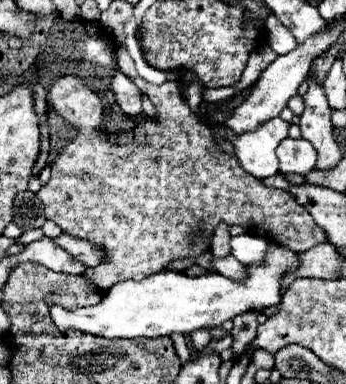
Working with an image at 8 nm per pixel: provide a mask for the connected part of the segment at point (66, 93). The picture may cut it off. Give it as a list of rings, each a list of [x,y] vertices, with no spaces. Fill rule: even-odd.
[[[63,76],[49,90],[49,104],[59,116],[77,128],[77,136],[53,162],[51,180],[37,192],[37,196],[43,204],[45,218],[53,220],[61,230],[65,230],[65,234],[95,242],[107,250],[109,260],[95,268],[87,268],[83,274],[93,286],[107,290],[123,280],[143,280],[149,274],[165,270],[171,260],[199,256],[207,252],[207,242],[211,240],[215,226],[221,222],[239,224],[255,234],[261,234],[269,242],[287,246],[299,254],[327,240],[325,232],[315,224],[311,214],[299,206],[289,192],[265,186],[259,178],[243,172],[243,168],[239,168],[239,160],[223,156],[223,152],[217,150],[211,140],[211,130],[189,110],[177,82],[155,86],[141,80],[141,86],[153,86],[153,104],[159,118],[157,122],[145,118],[139,128],[125,134],[109,134],[101,130],[101,102],[95,92],[83,86],[81,78]],[[199,226],[203,226],[205,232],[191,242],[189,234]]]

